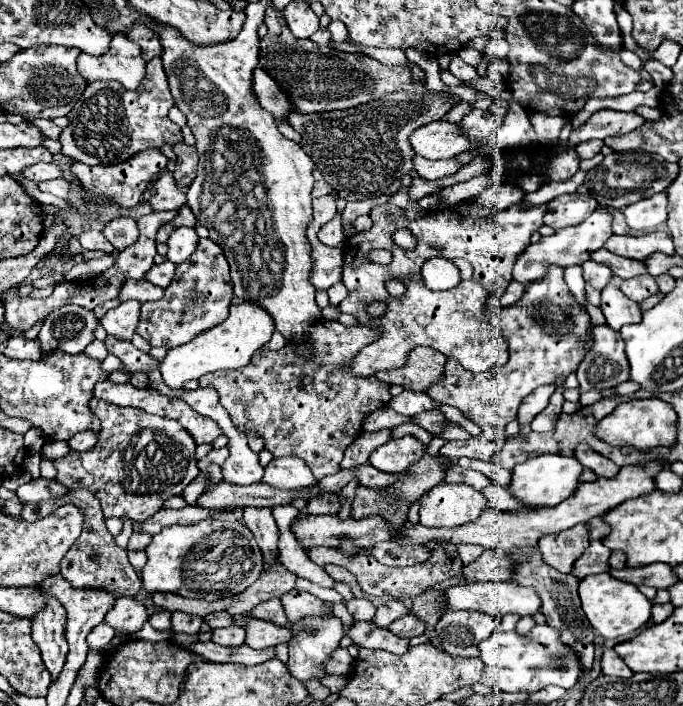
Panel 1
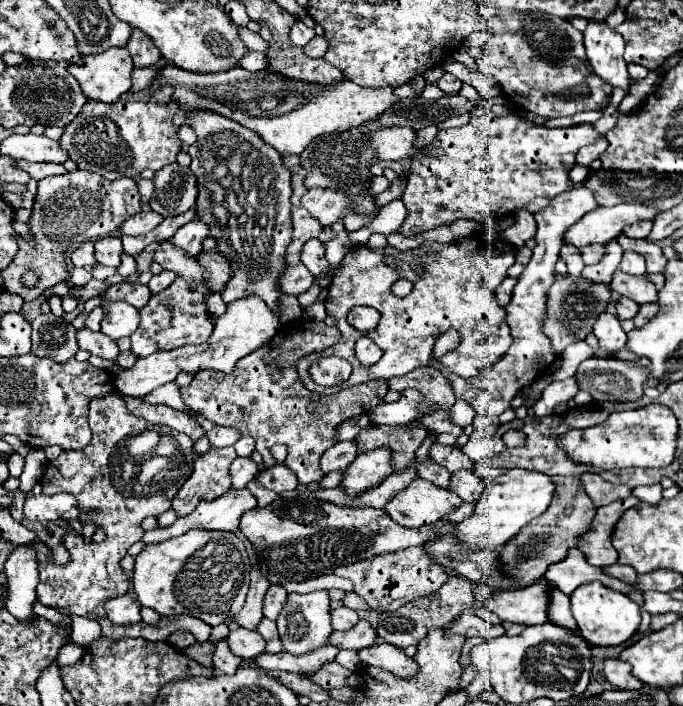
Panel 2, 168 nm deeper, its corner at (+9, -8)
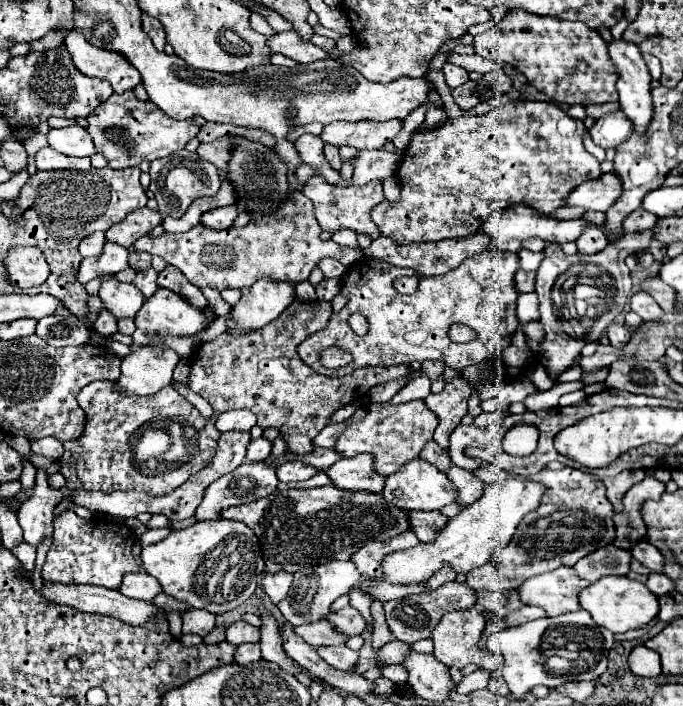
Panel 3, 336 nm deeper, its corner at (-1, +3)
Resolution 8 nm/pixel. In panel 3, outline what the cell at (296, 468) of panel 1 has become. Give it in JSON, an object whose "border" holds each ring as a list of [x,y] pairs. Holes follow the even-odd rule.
{"border":[[[289,460],[277,468],[277,478],[281,482],[297,482],[297,480],[309,480],[317,470],[305,462]]]}

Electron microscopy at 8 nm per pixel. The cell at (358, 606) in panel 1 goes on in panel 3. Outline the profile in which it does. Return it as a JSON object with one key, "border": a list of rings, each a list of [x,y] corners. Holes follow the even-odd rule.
{"border":[[[345,606],[345,608],[341,608],[341,610],[337,610],[337,612],[331,612],[329,616],[327,616],[327,620],[331,622],[331,624],[335,624],[335,628],[339,628],[341,632],[345,632],[345,634],[349,634],[349,636],[355,636],[355,634],[361,634],[363,630],[365,630],[365,618],[359,614],[359,610],[357,608],[353,608],[353,606]]]}

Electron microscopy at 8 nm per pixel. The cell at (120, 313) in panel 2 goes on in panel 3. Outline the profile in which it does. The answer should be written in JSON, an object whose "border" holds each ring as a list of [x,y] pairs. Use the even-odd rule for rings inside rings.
{"border":[[[115,278],[111,280],[105,280],[101,284],[101,290],[99,290],[99,298],[103,300],[105,308],[117,318],[117,320],[123,320],[123,318],[135,318],[141,304],[143,304],[143,296],[139,292],[139,288],[135,288],[133,284],[123,284]]]}

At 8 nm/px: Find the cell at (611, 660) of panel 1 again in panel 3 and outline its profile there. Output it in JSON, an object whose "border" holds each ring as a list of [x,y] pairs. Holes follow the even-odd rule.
{"border":[[[635,646],[627,658],[627,664],[633,674],[645,676],[645,678],[657,678],[661,674],[661,664],[659,664],[659,654],[645,648],[645,646]]]}

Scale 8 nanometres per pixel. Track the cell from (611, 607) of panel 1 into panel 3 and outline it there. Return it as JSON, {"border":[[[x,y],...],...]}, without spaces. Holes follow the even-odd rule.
{"border":[[[627,576],[599,578],[591,586],[583,588],[583,592],[579,594],[579,602],[581,602],[581,608],[585,608],[591,614],[595,624],[599,624],[601,628],[607,628],[611,632],[627,632],[627,630],[643,628],[659,612],[657,596],[651,594],[645,584],[631,580]]]}

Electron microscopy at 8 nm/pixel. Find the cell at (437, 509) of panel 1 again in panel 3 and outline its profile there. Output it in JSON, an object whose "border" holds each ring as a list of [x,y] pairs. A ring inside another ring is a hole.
{"border":[[[417,458],[403,464],[397,474],[387,476],[381,494],[389,504],[401,510],[441,510],[443,506],[455,502],[455,484],[451,484],[451,480],[439,468]]]}

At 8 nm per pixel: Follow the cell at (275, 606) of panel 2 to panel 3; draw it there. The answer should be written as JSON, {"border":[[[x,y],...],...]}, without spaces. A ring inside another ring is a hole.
{"border":[[[277,572],[277,574],[265,574],[263,578],[263,590],[271,598],[273,604],[279,604],[283,596],[287,596],[289,586],[291,586],[291,574],[287,572]]]}

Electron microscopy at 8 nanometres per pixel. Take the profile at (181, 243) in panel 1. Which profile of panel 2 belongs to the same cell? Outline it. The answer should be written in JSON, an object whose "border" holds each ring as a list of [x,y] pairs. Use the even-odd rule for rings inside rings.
{"border":[[[195,219],[189,221],[185,227],[181,227],[181,231],[177,231],[177,235],[171,241],[177,247],[183,247],[189,255],[197,255],[197,251],[203,249],[203,241],[207,237],[209,237],[209,225]]]}

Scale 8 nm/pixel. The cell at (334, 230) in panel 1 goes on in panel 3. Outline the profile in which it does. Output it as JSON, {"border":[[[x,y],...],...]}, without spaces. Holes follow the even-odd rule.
{"border":[[[323,258],[319,262],[319,268],[323,270],[325,278],[341,278],[347,272],[347,268],[339,260],[335,260],[335,258]]]}

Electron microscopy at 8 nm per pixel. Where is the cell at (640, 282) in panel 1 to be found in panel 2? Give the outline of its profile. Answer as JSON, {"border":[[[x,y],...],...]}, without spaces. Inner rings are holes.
{"border":[[[621,297],[617,301],[617,317],[623,321],[623,319],[633,319],[635,315],[639,313],[639,305],[627,297]]]}

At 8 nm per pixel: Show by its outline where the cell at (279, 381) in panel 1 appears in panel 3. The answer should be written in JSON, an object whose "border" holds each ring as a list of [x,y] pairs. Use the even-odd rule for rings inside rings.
{"border":[[[293,302],[277,320],[251,334],[233,338],[227,332],[209,344],[195,350],[191,362],[189,388],[205,398],[213,410],[227,412],[237,408],[251,410],[261,428],[277,428],[285,442],[287,454],[305,456],[315,450],[313,438],[327,426],[331,416],[355,402],[359,396],[369,394],[377,384],[403,378],[411,370],[401,366],[369,366],[351,376],[325,378],[309,368],[297,354],[297,346],[315,330],[323,330],[331,320],[331,302]]]}

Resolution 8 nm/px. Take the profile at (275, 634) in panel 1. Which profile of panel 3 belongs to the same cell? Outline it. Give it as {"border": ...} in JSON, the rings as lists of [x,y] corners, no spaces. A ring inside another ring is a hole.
{"border":[[[239,620],[227,628],[225,636],[227,636],[229,644],[237,646],[237,644],[245,644],[245,642],[259,642],[261,630],[257,626],[251,626],[251,624]]]}

